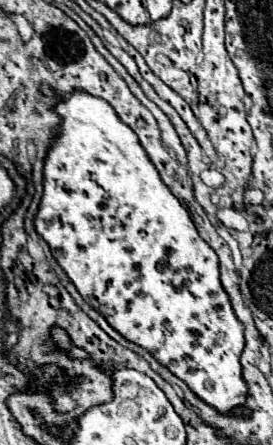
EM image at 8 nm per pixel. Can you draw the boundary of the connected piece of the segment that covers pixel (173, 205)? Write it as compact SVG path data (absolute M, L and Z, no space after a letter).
M72 90L70 94L66 94L64 98L60 98L56 102L54 110L60 118L60 124L58 124L58 132L56 132L54 140L50 142L46 158L44 158L44 192L42 192L42 200L38 204L38 212L36 212L36 218L34 218L34 228L36 228L38 236L42 236L48 242L52 256L62 266L66 276L74 282L74 286L78 288L82 298L94 310L98 310L118 334L122 334L126 340L140 344L144 350L148 350L162 366L166 366L174 376L184 380L190 386L190 390L200 400L204 400L208 406L212 406L216 412L220 412L224 416L238 418L238 420L248 418L252 414L252 410L246 408L248 384L242 378L242 364L240 364L240 354L244 350L244 326L236 318L232 304L230 304L230 298L220 284L220 270L216 268L218 258L216 258L214 250L200 238L188 210L178 202L178 198L162 182L156 166L150 162L150 158L148 158L146 150L142 148L134 130L118 118L114 108L106 100L98 98L98 102L94 102L92 94L88 94L84 90Z

